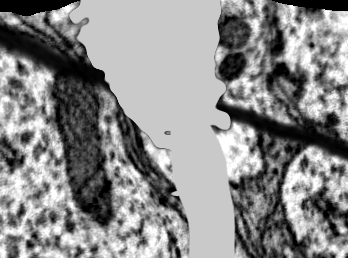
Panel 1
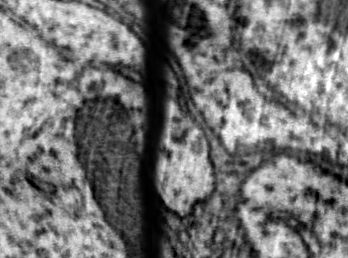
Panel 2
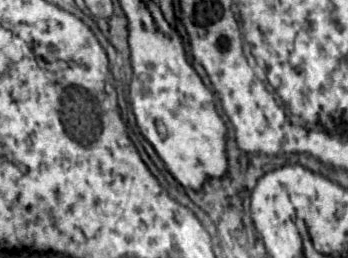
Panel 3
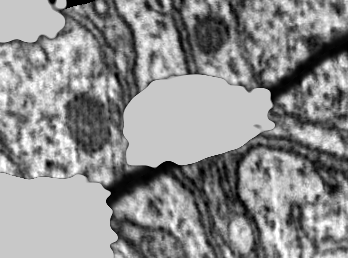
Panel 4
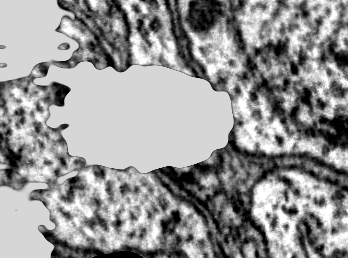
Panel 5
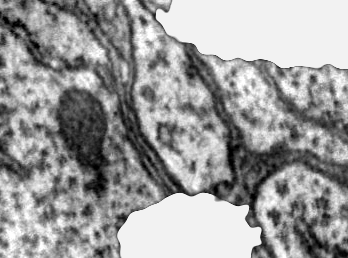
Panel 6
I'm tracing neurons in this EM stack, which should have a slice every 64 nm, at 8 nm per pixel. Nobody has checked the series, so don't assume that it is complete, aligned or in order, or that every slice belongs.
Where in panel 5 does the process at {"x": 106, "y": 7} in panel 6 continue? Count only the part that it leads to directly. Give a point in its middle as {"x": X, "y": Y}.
{"x": 96, "y": 0}

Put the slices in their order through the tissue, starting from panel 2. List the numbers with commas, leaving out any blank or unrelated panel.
2, 1, 6, 3, 5, 4

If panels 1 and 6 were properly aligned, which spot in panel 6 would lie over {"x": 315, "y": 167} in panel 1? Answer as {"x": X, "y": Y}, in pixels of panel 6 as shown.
{"x": 295, "y": 186}

